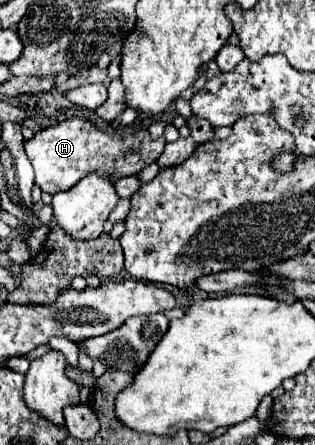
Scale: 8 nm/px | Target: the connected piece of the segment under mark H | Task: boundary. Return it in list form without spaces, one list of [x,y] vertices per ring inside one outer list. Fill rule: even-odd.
[[[70,118],[56,126],[48,126],[38,130],[34,138],[24,142],[24,150],[28,160],[36,170],[36,184],[50,194],[70,190],[82,176],[96,170],[100,174],[114,174],[114,178],[138,174],[150,162],[154,162],[166,146],[164,138],[152,140],[148,130],[132,132],[132,136],[112,136],[100,130],[88,118]]]

